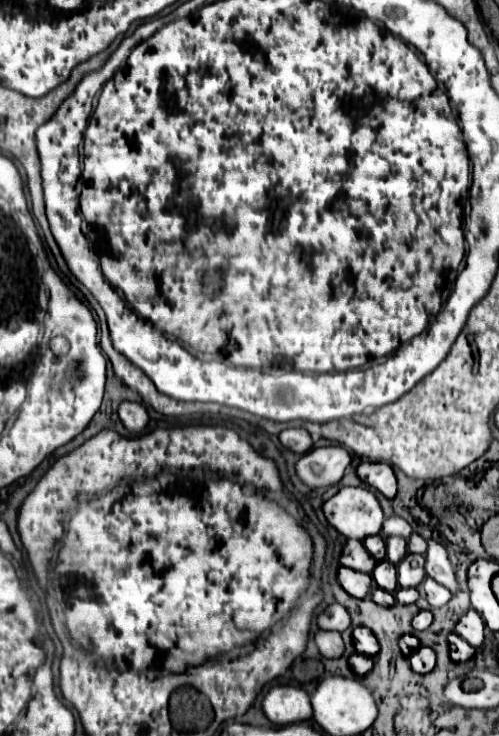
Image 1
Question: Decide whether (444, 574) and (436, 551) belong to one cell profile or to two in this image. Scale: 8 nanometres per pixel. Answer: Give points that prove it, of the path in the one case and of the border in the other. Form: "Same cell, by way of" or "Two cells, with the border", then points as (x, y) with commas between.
Same cell, by way of (441, 563)

